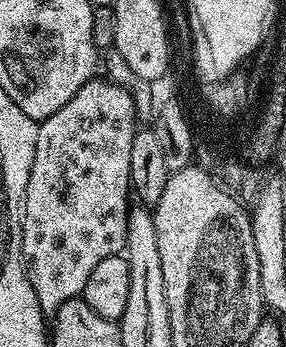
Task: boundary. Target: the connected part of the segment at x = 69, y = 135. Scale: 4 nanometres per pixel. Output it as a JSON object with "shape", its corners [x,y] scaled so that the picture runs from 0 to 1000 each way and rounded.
{"shape":[[[322,222],[185,334],[136,352],[115,484],[101,496],[94,565],[80,573],[80,741],[94,798],[115,818],[129,876],[154,908],[192,911],[231,870],[287,850],[297,818],[339,772],[346,697],[427,700],[444,683],[444,548],[451,559],[451,427],[479,372],[472,294],[444,259]]]}

